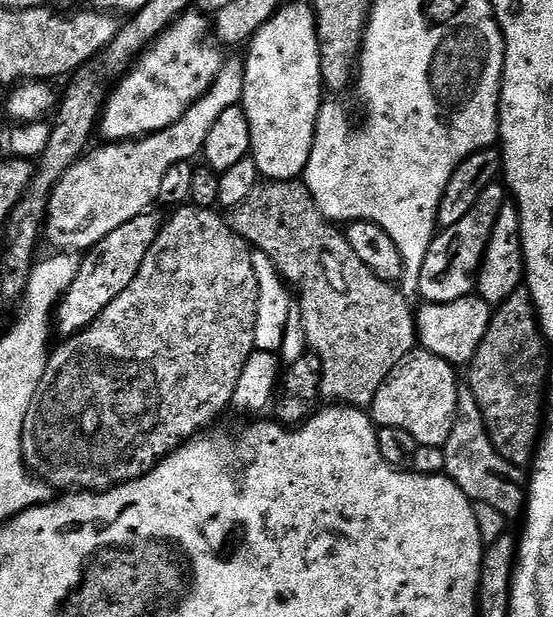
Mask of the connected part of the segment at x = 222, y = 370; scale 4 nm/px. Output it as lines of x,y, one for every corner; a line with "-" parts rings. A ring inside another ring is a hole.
186,204
181,208
175,209
171,214
174,215
171,216
170,223
167,221
165,225
161,227
161,230
158,234
158,239
153,244
151,244
151,248
147,252
145,260
143,260
143,264
140,268
140,271
142,272
142,278
136,278
138,279
138,282
132,280
132,283
134,283
134,290
130,290
130,294
126,294
126,298
122,298
122,302
116,302
112,300
114,306
108,304
108,307
110,307
110,314
106,314
106,318
102,318
102,322
96,322
98,323
98,326
95,326
95,324
91,323
91,326
94,328
94,330
91,330
89,327
87,327
90,334
86,334
86,338
78,338
78,342
72,342
69,340
69,338
66,339
70,346
66,346
66,350
62,350
62,354
58,354
58,358
49,358
49,362
46,366
46,402
42,402
42,418
38,418
38,442
34,442
34,446
24,447
22,452
25,455
25,463
29,469
33,471
37,477
41,478
47,483
50,483
51,486
55,488
61,488
61,486
70,486
66,488
73,488
78,492
101,492
104,490
109,490
112,486
117,486
123,482
132,482
136,478
141,478
144,474
151,473
151,471
157,467
158,463
161,462
163,458
167,458
167,456
171,454
172,451
189,442
190,439
195,437
195,435
197,435
199,432
205,431
207,427
211,425
209,422
212,421
222,409
225,408
226,410
227,407
231,405
233,390
236,388
237,380
240,378
241,370
244,368
244,364
248,360
250,354
255,350
253,336
254,325
256,324
257,316
257,280
256,271
252,266
251,247
248,245
245,238
241,238
240,235
238,235
236,232
232,232
232,229
228,228
228,224
225,222
223,215
219,213
217,209
206,209
193,204
-
142,360
146,360
146,362
152,362
152,364
154,364
152,368
154,368
154,370
156,370
156,374
158,374
158,380
156,380
156,382
160,384
160,398
162,398
162,400
170,398
168,402
162,402
162,400
160,400
160,406
154,410
154,414
152,414
152,416
148,416
148,420
146,420
146,422
142,420

